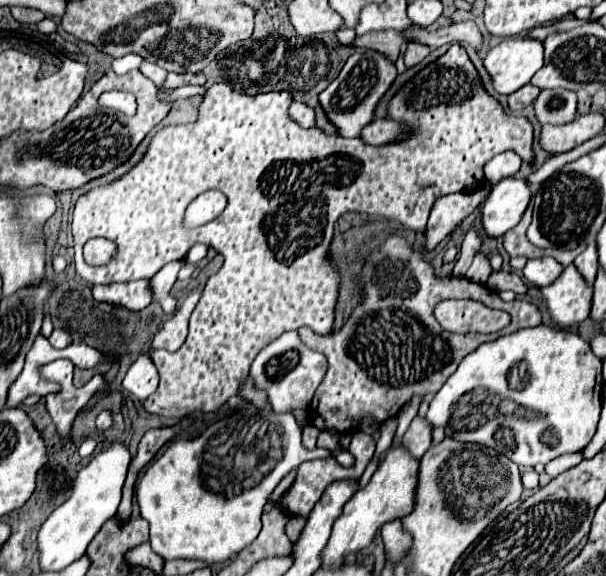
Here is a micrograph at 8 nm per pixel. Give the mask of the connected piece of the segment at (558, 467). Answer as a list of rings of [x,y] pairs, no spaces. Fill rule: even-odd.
[[[576,452],[576,454],[564,454],[564,456],[554,458],[550,464],[546,464],[546,472],[548,472],[552,478],[556,478],[556,476],[560,476],[562,472],[570,470],[572,466],[576,466],[578,462],[582,462],[582,454],[580,454],[580,452]]]

